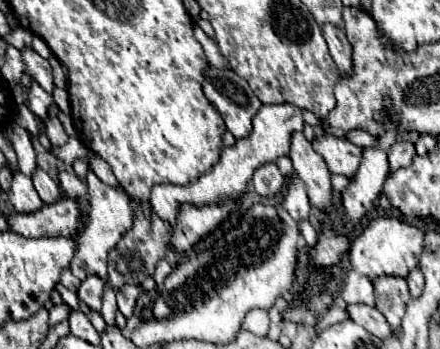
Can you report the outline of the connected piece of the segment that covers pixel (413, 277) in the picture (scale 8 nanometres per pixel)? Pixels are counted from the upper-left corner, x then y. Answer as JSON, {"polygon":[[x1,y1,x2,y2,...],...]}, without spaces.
{"polygon":[[419,268,411,270,411,274,407,276,407,282,409,282,409,292,413,298,419,298,419,294,423,292,423,274]]}

